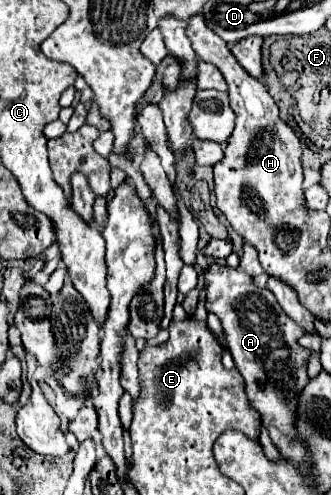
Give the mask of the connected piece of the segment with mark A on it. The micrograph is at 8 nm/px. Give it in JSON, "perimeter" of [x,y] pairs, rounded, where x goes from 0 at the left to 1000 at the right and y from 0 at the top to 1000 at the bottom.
{"perimeter":[[[647,529],[628,537],[628,545],[610,549],[610,566],[622,574],[622,626],[653,634],[671,651],[683,703],[695,707],[707,735],[743,772],[743,800],[755,816],[792,836],[792,853],[810,865],[816,885],[846,917],[912,937],[931,929],[931,909],[888,881],[888,832],[900,796],[931,772],[924,731],[937,707],[900,695],[900,683],[918,679],[918,671],[888,659],[816,586],[779,582],[761,558],[725,549],[719,541]]]}

